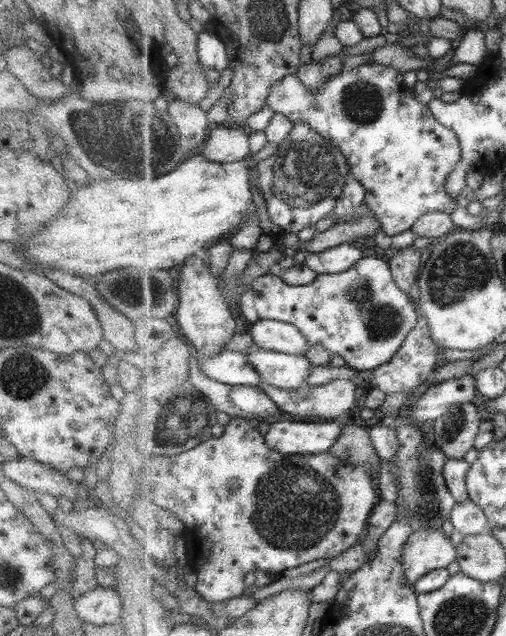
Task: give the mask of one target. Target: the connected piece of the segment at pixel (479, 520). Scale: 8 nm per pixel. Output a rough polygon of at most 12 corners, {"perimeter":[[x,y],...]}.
{"perimeter":[[471,498],[457,502],[450,520],[464,537],[490,530]]}

